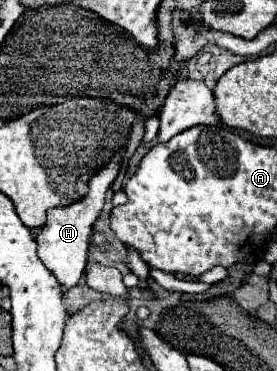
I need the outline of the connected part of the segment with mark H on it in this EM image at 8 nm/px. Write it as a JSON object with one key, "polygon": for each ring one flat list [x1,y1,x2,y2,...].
{"polygon":[[124,147,122,151,116,151,116,155,112,155,112,159,108,159,108,163,104,167,100,167,100,171,96,171,96,175,92,175,92,179,88,181,88,195,84,195,84,199,70,203,66,207,54,207,46,211,46,225,40,229,36,243,38,243,38,257,44,263,44,267,58,279,62,291,68,291,70,287,74,287,80,277,84,275,84,267,88,263,88,245,90,245,90,235,94,229,94,223,102,211,104,199,106,199,106,191,110,189,110,185,114,183,118,171,120,171,120,163,122,163,122,155,124,155]]}

